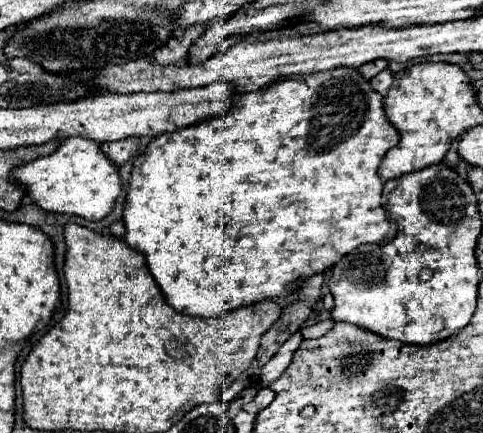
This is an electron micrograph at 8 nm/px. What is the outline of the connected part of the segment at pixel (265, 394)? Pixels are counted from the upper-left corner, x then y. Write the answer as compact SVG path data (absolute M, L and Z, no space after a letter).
M262 388L258 394L256 394L256 398L252 400L252 402L248 402L248 404L244 404L242 408L246 410L246 412L252 412L252 414L258 414L260 410L264 410L272 400L274 400L274 392L270 390L270 388Z

